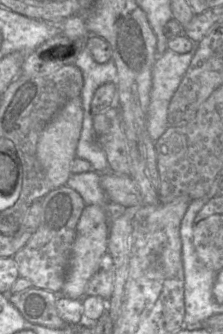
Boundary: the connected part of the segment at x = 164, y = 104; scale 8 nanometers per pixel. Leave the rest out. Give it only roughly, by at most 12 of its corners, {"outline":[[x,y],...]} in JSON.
{"outline":[[197,50],[156,58],[147,110],[153,141],[168,128],[168,107]]}

